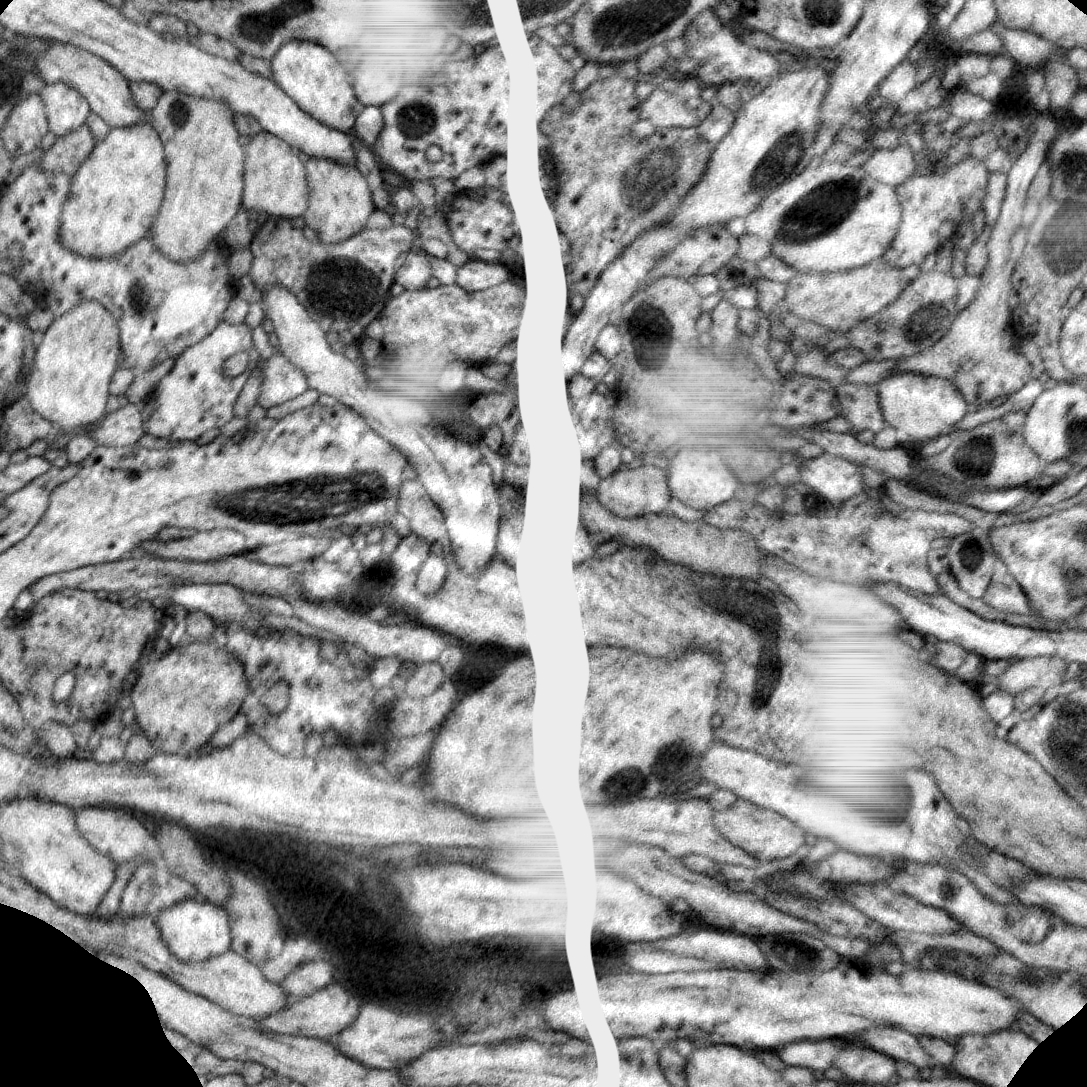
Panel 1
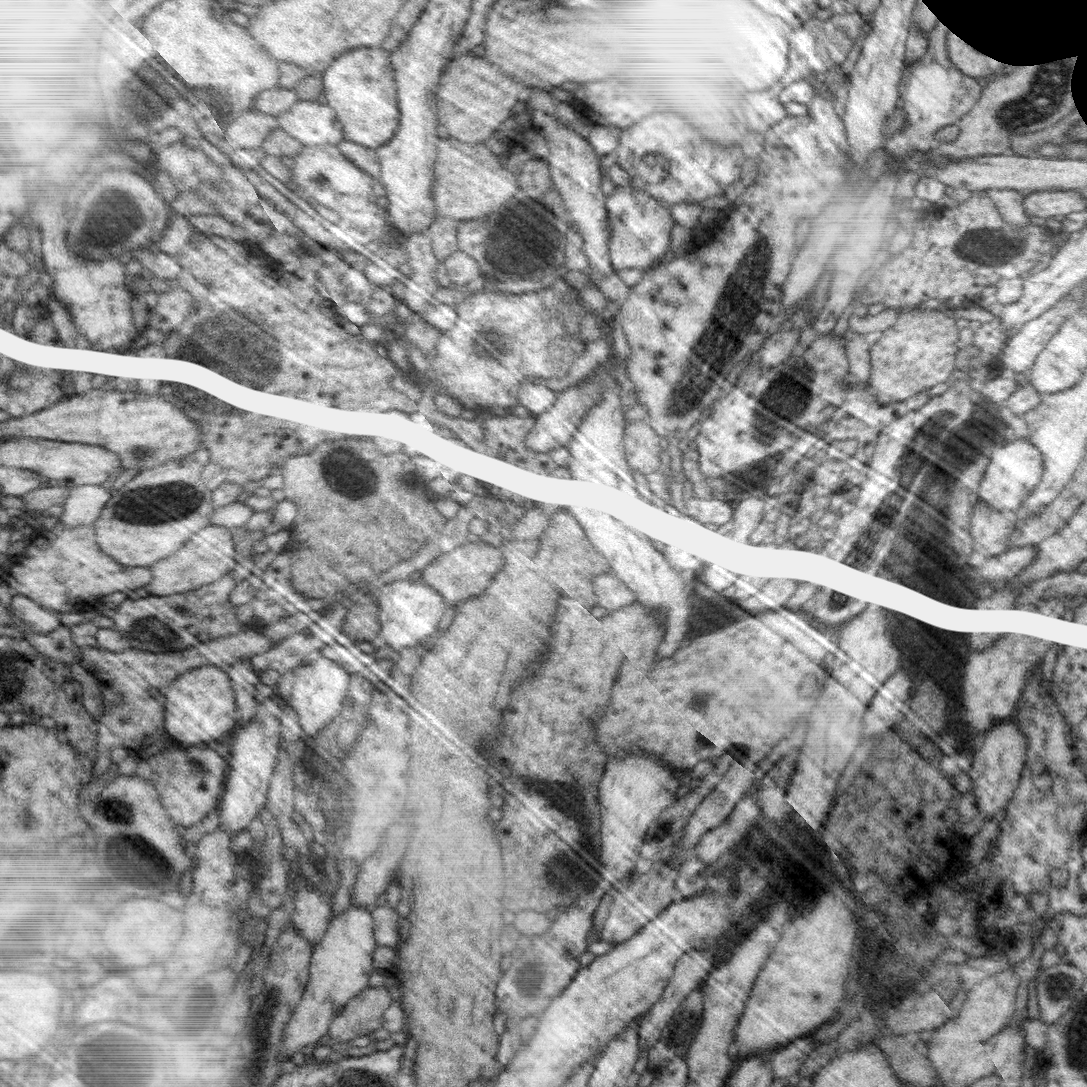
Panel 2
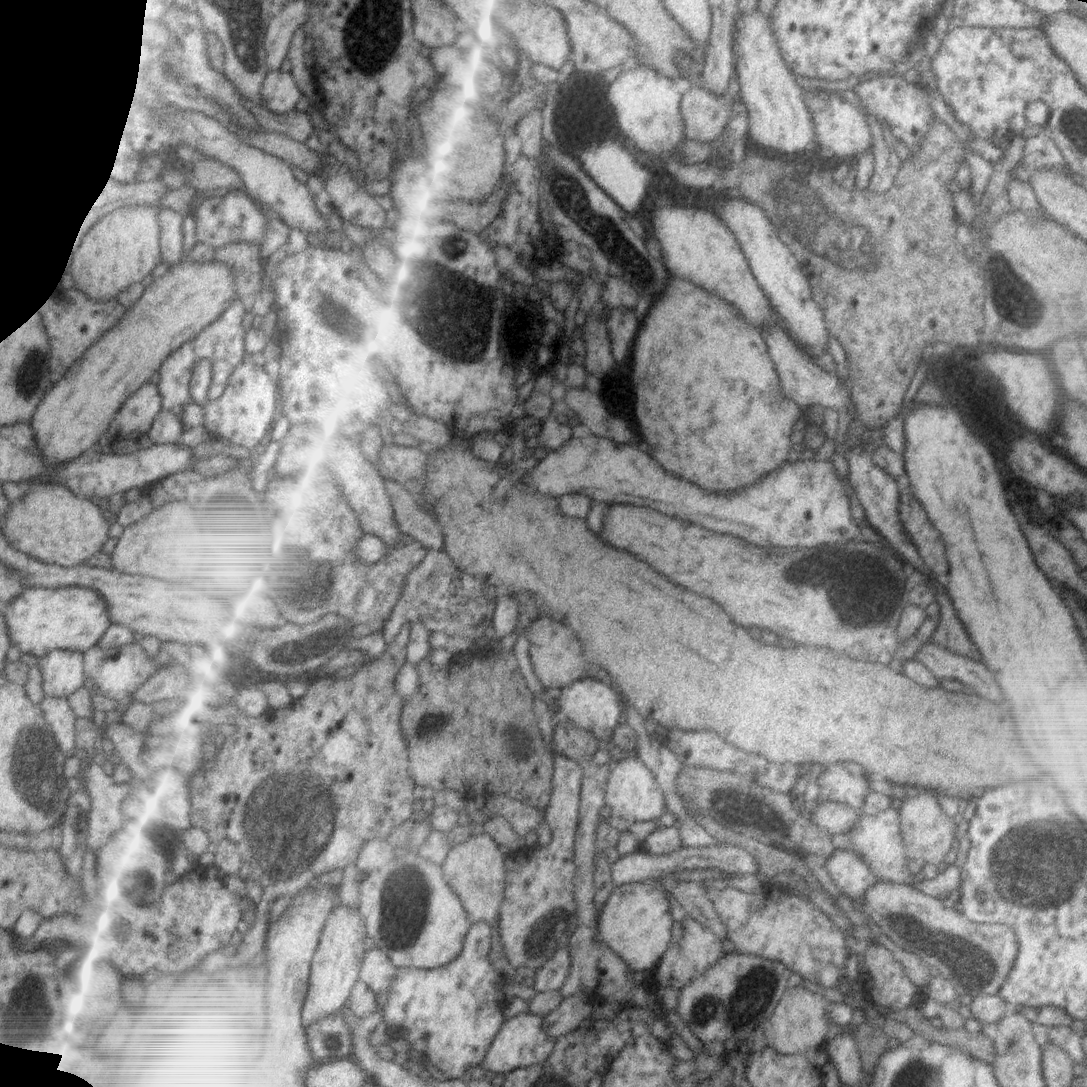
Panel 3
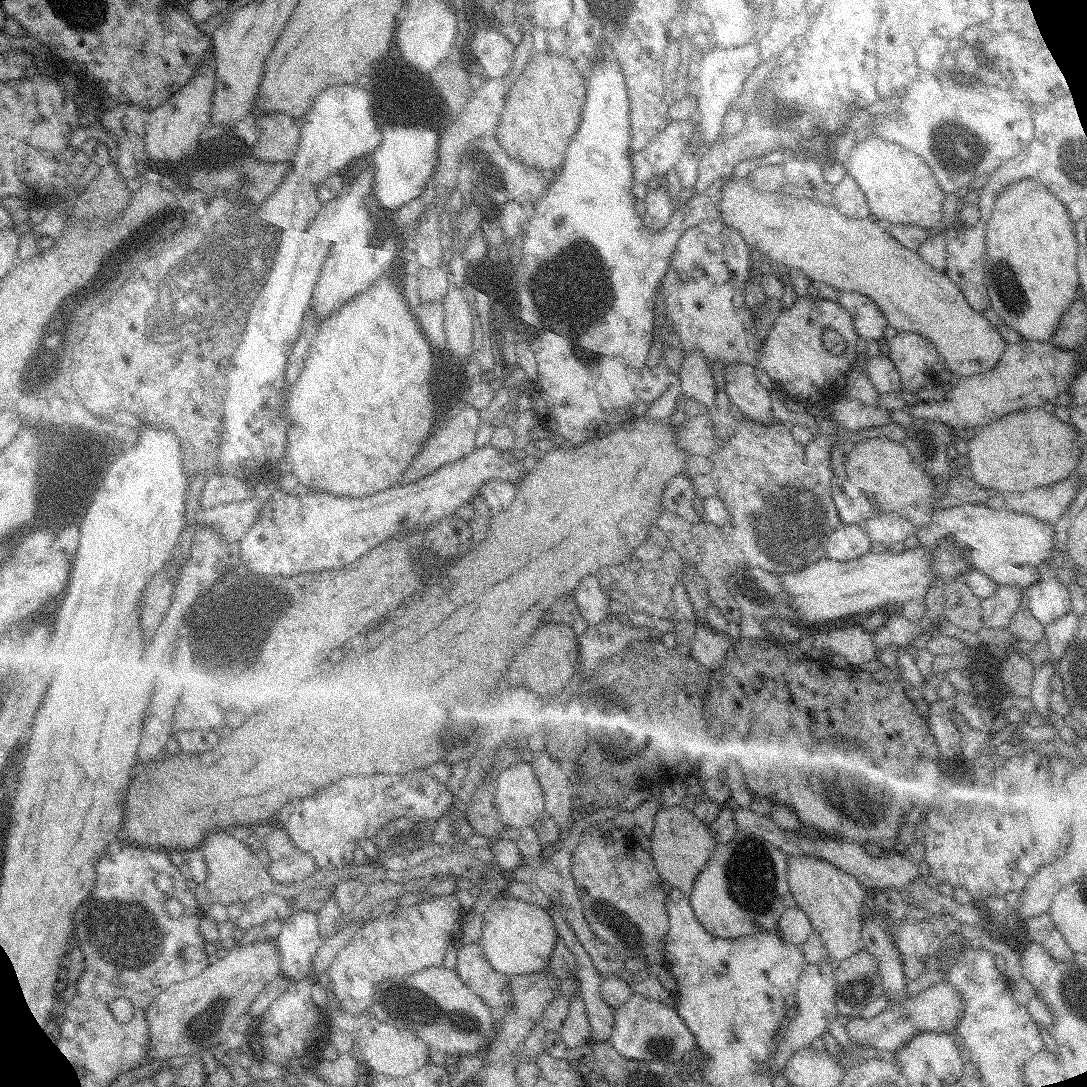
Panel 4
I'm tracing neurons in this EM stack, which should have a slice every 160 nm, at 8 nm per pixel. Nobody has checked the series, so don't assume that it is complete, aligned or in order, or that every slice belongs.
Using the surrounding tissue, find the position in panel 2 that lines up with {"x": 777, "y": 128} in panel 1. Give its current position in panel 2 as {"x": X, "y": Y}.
{"x": 119, "y": 433}

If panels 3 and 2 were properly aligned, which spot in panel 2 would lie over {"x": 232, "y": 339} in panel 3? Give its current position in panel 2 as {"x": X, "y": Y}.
{"x": 699, "y": 183}

